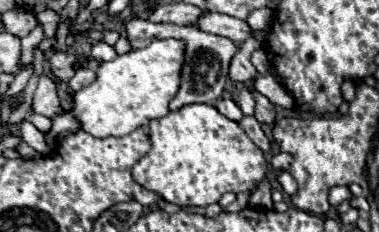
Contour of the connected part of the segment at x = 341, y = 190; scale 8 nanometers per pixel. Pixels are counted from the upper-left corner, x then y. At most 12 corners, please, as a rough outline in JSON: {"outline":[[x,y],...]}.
{"outline":[[347,186],[329,190],[328,200],[337,206],[351,196]]}

